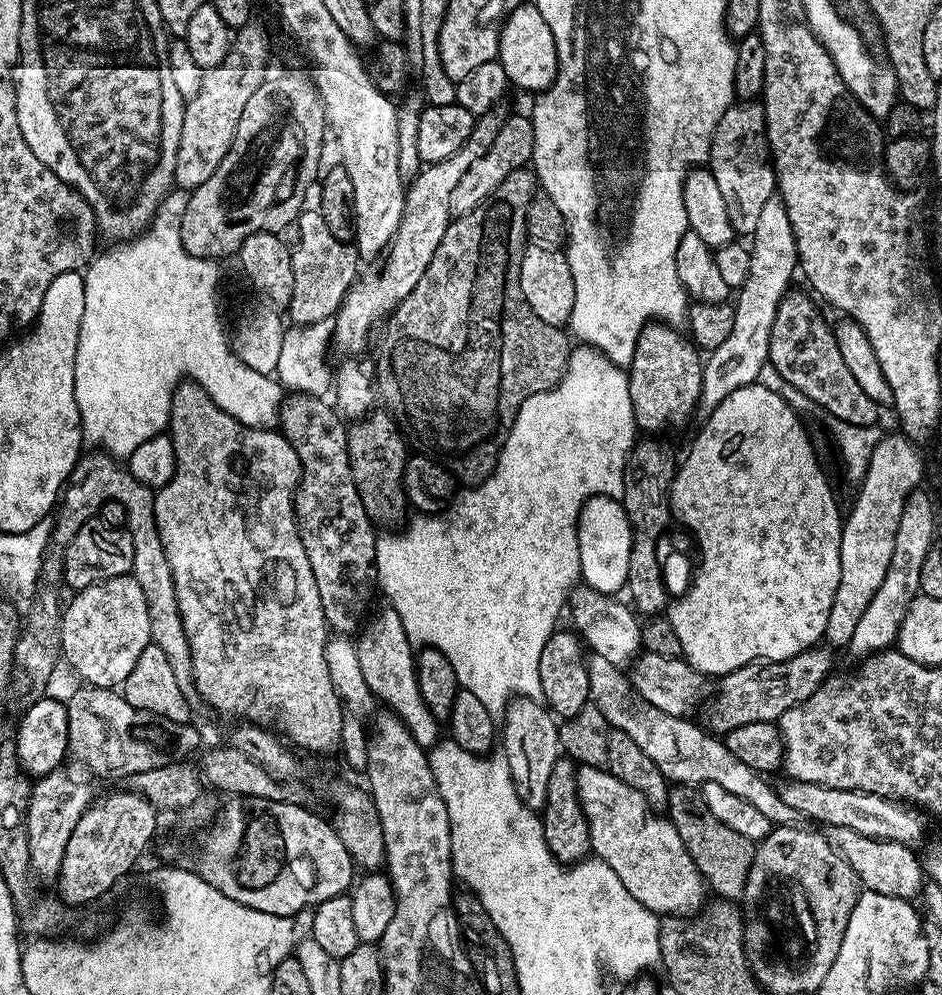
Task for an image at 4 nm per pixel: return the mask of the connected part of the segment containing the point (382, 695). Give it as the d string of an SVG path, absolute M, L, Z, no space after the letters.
M384 606L384 609L374 616L363 625L358 636L356 653L362 666L362 678L368 680L368 690L373 697L379 703L381 700L384 703L381 705L385 709L395 712L400 717L400 721L410 730L414 742L418 742L425 750L431 749L434 742L441 739L441 725L436 723L436 715L427 711L426 702L418 692L416 662L410 652L408 656L410 645L406 630L400 627L402 618L398 618L398 614L391 606Z

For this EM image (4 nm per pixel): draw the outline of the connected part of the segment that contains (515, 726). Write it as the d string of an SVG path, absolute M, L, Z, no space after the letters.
M513 699L502 716L502 744L503 740L502 756L510 766L518 798L527 808L543 809L550 770L554 770L554 762L562 754L560 730L553 713L540 700Z

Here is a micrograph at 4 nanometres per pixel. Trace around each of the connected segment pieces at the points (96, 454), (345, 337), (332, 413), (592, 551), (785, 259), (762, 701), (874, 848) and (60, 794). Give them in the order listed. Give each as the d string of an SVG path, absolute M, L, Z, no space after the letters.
M103 450L85 451L77 460L74 470L68 475L68 483L64 485L62 504L68 508L88 508L92 500L97 505L108 500L122 502L128 511L128 527L134 546L134 562L131 575L142 586L142 594L146 594L146 608L150 610L150 634L152 643L166 653L170 667L174 669L174 678L182 694L186 694L188 703L196 706L201 703L198 690L194 686L192 659L190 658L190 642L186 638L186 630L182 626L182 618L178 610L178 598L174 594L174 574L170 570L170 558L162 546L162 534L158 534L158 522L154 518L153 489L148 488L117 457L108 455Z
M493 110L481 115L476 121L470 138L450 158L439 160L437 164L421 167L413 182L407 189L404 198L404 217L398 226L396 236L386 249L383 257L385 268L377 276L361 275L352 289L340 303L340 310L334 317L334 331L330 341L331 347L341 352L341 357L356 358L368 344L368 335L376 323L383 321L392 309L418 286L418 278L426 274L426 266L430 266L430 258L434 258L434 250L438 250L438 242L442 242L442 234L450 223L450 194L454 194L454 186L462 182L462 174L490 150L494 138L498 138L498 130L502 123L499 111Z
M298 392L285 395L284 404L280 407L278 428L294 446L300 459L300 486L296 490L296 525L300 528L302 546L306 546L306 558L310 558L310 566L314 570L314 582L318 582L324 617L333 633L351 637L361 631L369 615L368 603L372 600L372 588L374 592L378 584L375 564L378 532L362 506L362 498L358 498L358 486L354 486L348 457L348 428L343 422L345 423L341 413L327 399Z
M591 496L578 518L578 554L583 583L607 596L627 585L632 549L632 524L623 503L615 496Z
M774 194L762 206L762 215L758 217L758 226L750 233L750 270L744 283L734 296L734 326L722 346L711 349L704 360L702 374L702 392L698 412L706 418L734 390L750 386L761 379L764 364L769 363L770 330L774 326L774 314L780 305L780 299L789 291L792 275L798 272L796 239L790 226L790 218L784 209L779 195Z
M813 646L794 658L747 664L719 677L716 693L703 705L703 727L712 734L727 734L738 726L750 726L750 722L776 722L786 710L806 702L833 675L833 649Z
M828 826L824 833L830 846L839 852L854 870L865 891L911 900L916 898L923 880L926 880L926 874L919 855L916 856L909 845L893 840L872 839L849 827Z
M57 770L39 777L32 785L28 814L26 816L26 834L30 846L30 868L37 881L55 881L60 874L62 854L66 854L66 842L78 826L78 818L93 803L92 788L84 780L75 780L65 770Z

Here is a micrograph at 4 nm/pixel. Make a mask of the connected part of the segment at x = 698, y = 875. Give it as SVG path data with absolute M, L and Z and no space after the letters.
M581 767L576 781L595 859L606 862L622 878L622 886L651 912L661 917L699 913L706 904L704 875L694 866L672 821L649 808L644 795L634 786L626 786L604 768Z

